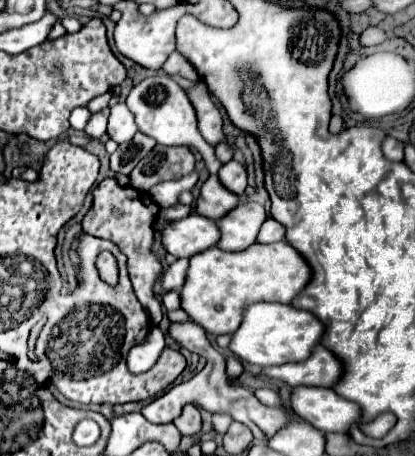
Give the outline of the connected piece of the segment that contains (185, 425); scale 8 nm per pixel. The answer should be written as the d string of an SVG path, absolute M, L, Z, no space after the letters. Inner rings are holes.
M187 404L181 412L181 416L175 418L173 424L179 428L179 432L183 436L197 434L201 430L201 412L199 412L199 408L195 404Z

